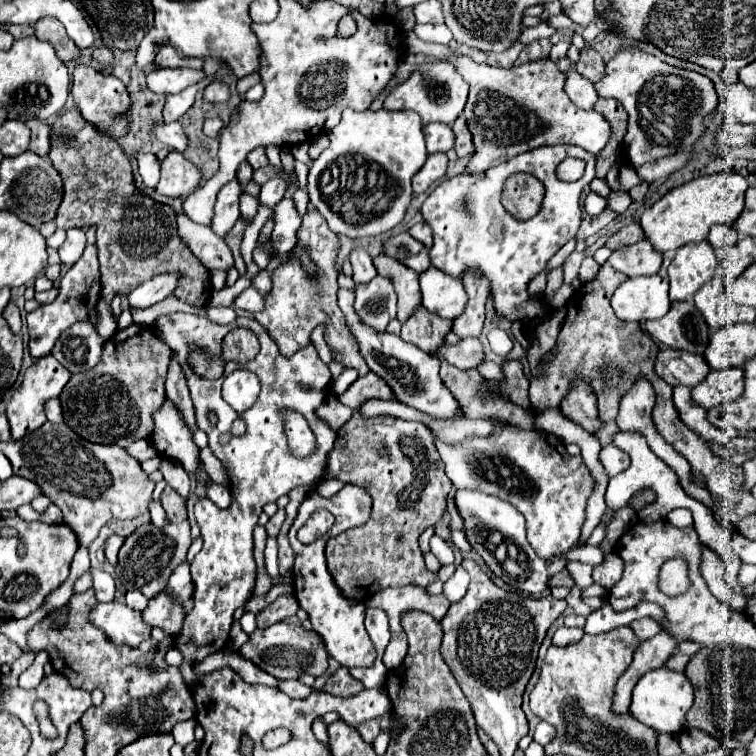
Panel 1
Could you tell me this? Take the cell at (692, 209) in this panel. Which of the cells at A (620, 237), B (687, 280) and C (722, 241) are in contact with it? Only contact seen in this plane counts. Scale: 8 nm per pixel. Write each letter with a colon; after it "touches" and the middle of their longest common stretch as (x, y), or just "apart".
A: touches (642, 228)
B: touches (690, 242)
C: touches (715, 225)

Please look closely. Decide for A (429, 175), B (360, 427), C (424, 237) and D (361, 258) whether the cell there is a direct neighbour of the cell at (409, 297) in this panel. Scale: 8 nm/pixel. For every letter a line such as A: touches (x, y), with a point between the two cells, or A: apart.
A: apart
B: apart
C: apart
D: touches (374, 266)

